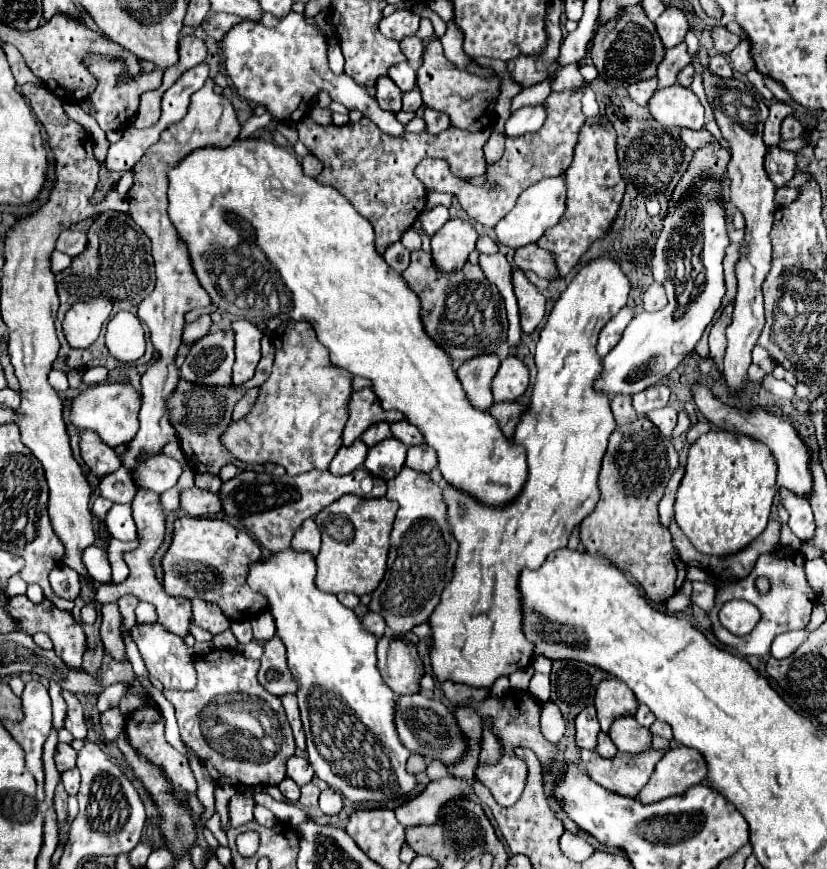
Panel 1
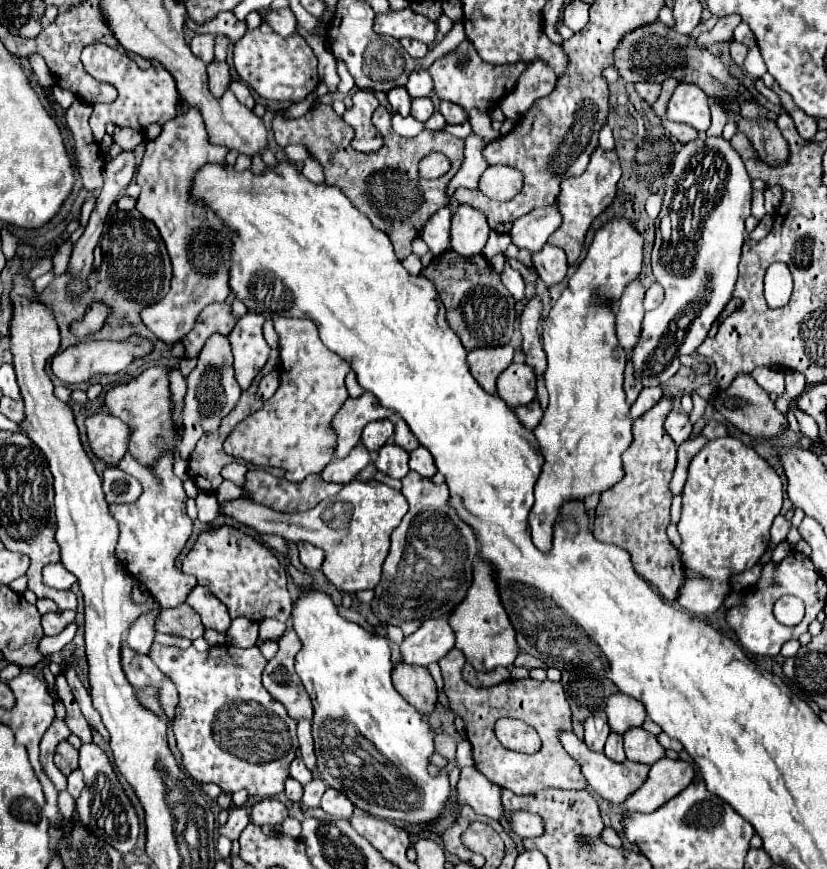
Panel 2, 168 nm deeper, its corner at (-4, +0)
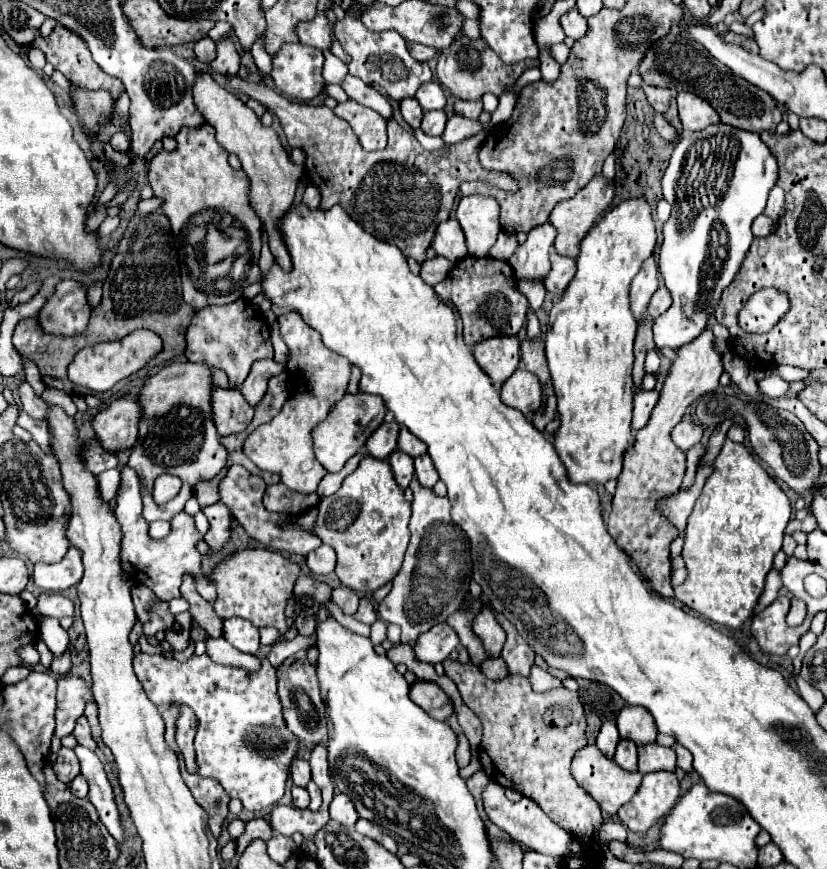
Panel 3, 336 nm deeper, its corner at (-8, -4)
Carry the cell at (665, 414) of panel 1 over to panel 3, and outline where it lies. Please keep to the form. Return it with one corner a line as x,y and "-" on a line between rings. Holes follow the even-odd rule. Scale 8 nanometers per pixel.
682,420
680,424
674,426
672,440
682,452
688,452
692,446
696,446
702,440
702,426

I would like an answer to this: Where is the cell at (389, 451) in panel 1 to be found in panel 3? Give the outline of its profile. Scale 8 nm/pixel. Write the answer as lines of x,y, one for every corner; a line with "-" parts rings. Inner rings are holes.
394,450
388,458
390,462
390,468
394,472
394,480
398,482
400,488
408,488
412,476
414,476
414,464
412,464
412,458
408,454
404,454
402,450

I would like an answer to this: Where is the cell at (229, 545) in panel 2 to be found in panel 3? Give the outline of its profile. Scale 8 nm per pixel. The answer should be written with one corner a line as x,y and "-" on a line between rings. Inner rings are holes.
244,548
240,552
230,554
226,560
214,566
208,574
208,580
216,586
218,598
214,600
214,612
220,618
240,616
250,620
256,628
274,626
282,634
288,632
286,626
286,600
294,592
294,582
300,574
300,566
284,558
280,552
272,552
268,548

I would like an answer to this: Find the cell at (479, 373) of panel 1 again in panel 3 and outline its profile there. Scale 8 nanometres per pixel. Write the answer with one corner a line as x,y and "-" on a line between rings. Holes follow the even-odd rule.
492,338
484,340
484,344
476,344
472,348
478,366
490,376
496,388
512,376
520,362
520,344
516,338

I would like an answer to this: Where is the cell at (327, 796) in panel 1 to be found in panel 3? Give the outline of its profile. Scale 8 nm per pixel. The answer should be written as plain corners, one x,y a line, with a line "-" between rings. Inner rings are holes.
342,792
334,794
328,812
330,812
332,820
336,820
336,822
340,822
340,824
344,824
348,828
352,828
356,824
356,820
358,820
358,812
356,812
354,804

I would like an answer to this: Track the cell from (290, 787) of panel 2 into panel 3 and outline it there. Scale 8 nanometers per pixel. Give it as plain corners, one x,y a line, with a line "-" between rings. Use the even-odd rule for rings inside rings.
292,786
292,798
294,798
294,806
296,808
308,808
308,804
310,804
310,798
308,798
306,788

